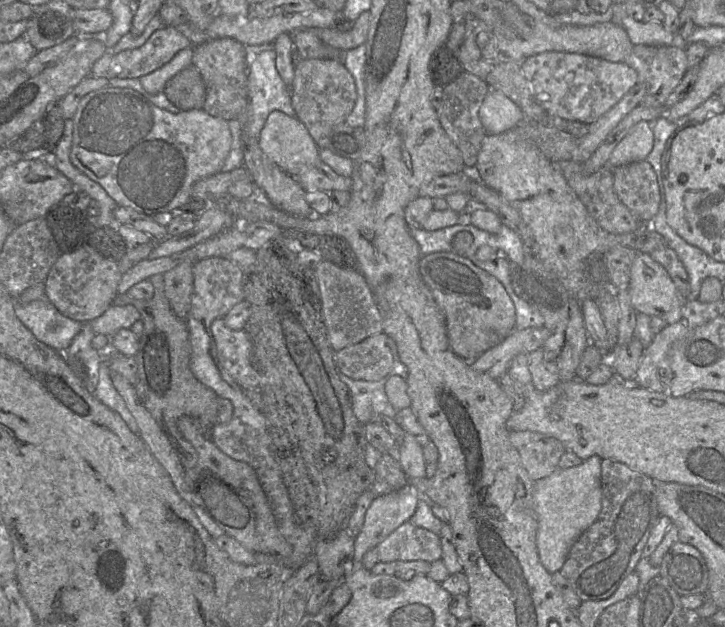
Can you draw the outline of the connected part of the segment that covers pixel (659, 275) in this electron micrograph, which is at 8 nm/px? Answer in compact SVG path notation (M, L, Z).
M637 253L630 269L628 290L631 303L637 313L643 313L651 317L659 317L667 325L678 322L682 316L684 300L667 271L659 263L655 262L647 253Z

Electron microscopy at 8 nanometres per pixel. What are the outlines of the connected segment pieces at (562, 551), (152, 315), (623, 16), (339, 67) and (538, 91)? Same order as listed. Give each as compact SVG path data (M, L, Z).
M592 456L578 466L557 468L551 475L534 483L532 507L538 519L536 545L539 559L549 573L560 571L572 545L599 515L601 461L600 457Z
M155 274L147 280L155 287L151 299L138 300L124 293L118 294L112 305L133 305L142 317L144 330L139 337L139 349L135 355L138 379L134 388L143 406L169 436L182 466L187 470L196 465L198 455L178 430L177 420L189 416L204 426L213 427L218 423L218 396L199 382L190 369L191 344L187 323L171 308L165 295L164 274Z
M614 2L611 9L613 11L612 21L626 30L633 45L673 46L674 33L667 31L663 24L634 20L626 14L622 3Z
M302 59L295 66L290 95L296 118L305 125L318 148L328 148L332 129L346 122L353 110L357 90L354 78L344 67L341 59Z
M545 52L526 58L520 69L535 101L554 117L591 124L616 105L638 83L637 72L624 62L560 52Z

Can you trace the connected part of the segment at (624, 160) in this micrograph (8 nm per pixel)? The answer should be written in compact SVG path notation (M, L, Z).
M640 121L634 125L628 134L615 146L609 157L608 166L616 168L646 160L654 144L652 124L647 121Z

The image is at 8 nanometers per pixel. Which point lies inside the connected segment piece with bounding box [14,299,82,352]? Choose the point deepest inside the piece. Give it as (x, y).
(49, 326)

